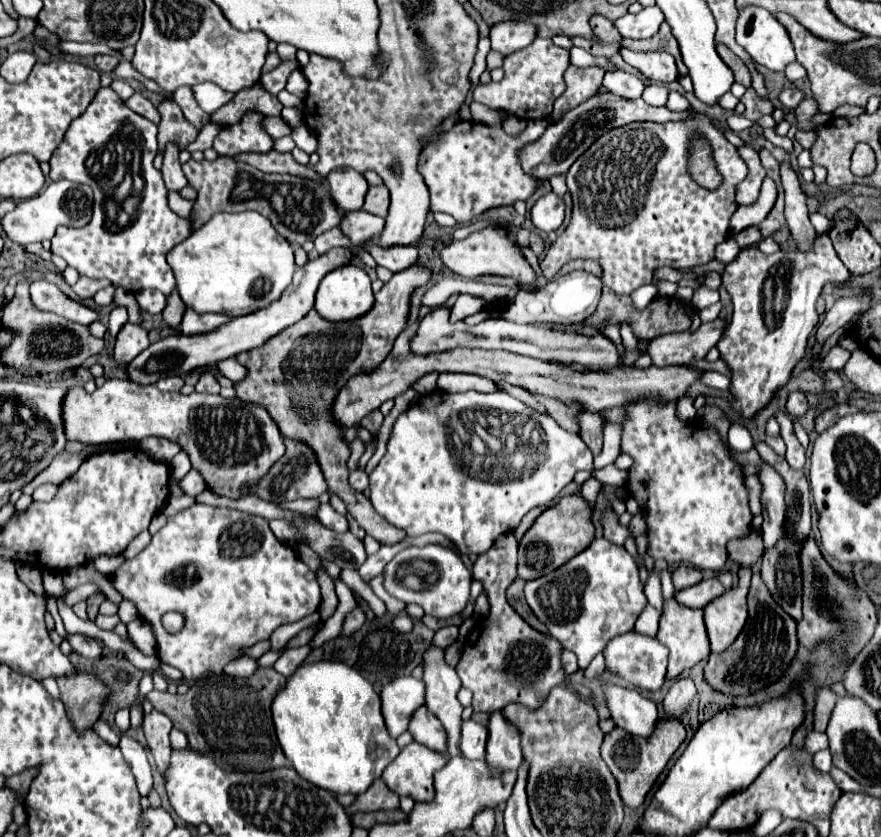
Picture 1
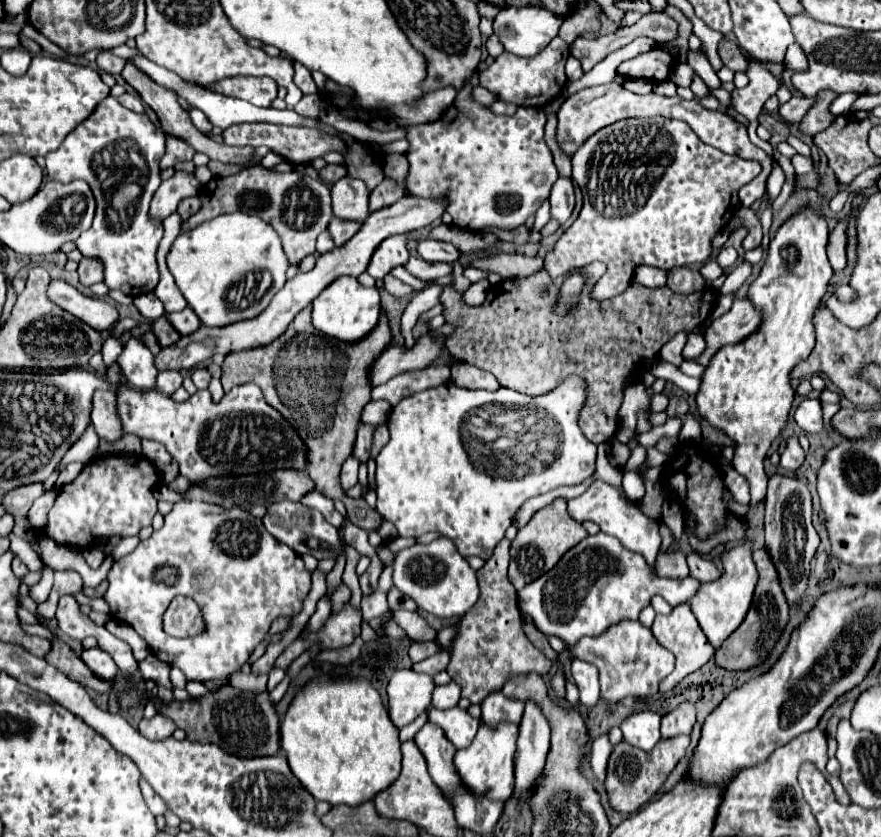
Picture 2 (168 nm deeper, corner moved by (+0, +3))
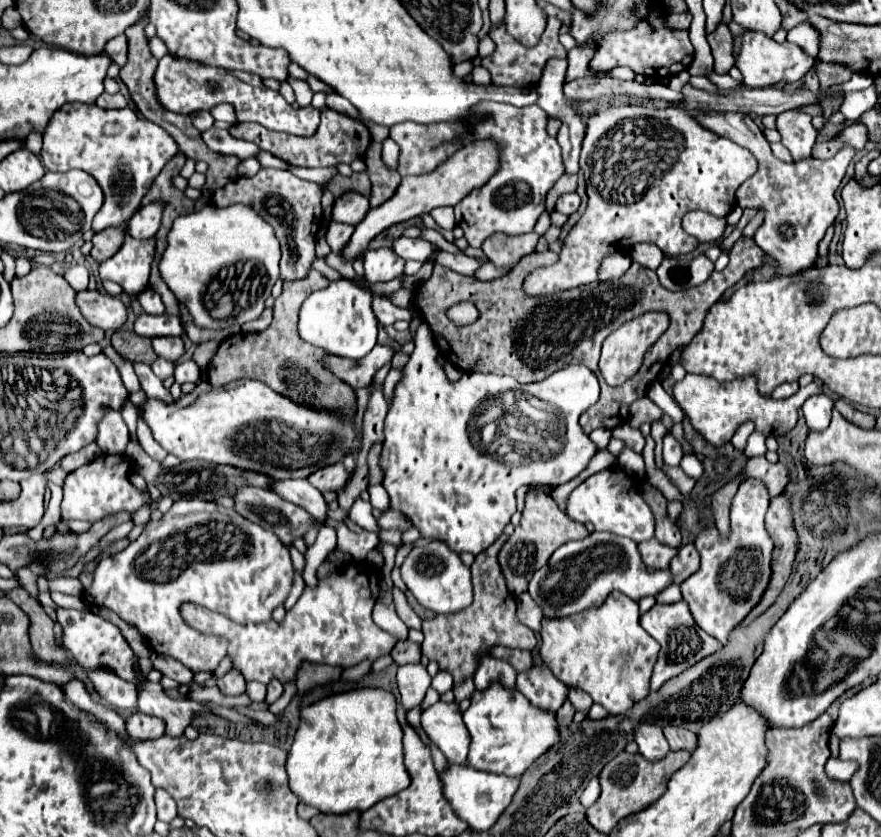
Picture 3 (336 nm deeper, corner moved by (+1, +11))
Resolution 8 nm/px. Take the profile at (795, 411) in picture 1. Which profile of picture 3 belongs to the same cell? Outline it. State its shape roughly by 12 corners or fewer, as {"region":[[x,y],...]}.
{"region":[[824,393],[806,399],[802,411],[810,431],[830,425],[834,401]]}

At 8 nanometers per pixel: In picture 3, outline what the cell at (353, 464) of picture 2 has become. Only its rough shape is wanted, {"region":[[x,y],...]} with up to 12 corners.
{"region":[[342,463],[308,477],[316,489],[336,491],[348,481]]}

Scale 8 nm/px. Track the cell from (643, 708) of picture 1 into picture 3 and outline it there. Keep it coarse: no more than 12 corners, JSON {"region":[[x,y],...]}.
{"region":[[638,725],[636,743],[648,761],[670,751],[658,725]]}

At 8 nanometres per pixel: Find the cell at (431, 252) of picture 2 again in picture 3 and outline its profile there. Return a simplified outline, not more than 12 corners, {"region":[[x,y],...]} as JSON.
{"region":[[398,237],[392,251],[424,263],[436,247],[424,239]]}

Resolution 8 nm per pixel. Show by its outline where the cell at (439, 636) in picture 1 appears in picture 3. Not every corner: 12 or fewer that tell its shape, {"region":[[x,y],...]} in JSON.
{"region":[[402,641],[392,649],[398,665],[418,663],[420,645]]}

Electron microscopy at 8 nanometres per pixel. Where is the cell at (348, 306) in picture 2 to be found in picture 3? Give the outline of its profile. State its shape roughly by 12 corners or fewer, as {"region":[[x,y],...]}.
{"region":[[348,279],[302,303],[302,341],[358,361],[374,349],[372,295]]}

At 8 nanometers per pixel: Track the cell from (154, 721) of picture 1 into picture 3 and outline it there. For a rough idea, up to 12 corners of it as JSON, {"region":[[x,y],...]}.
{"region":[[136,711],[126,719],[134,741],[162,737],[162,721]]}

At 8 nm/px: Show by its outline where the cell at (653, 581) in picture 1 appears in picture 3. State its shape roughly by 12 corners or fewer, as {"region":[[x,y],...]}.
{"region":[[670,585],[656,595],[658,603],[678,603],[680,587]]}

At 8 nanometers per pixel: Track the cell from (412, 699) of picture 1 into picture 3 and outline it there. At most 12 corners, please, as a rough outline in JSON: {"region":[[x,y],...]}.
{"region":[[424,665],[398,667],[406,711],[422,703],[430,675]]}

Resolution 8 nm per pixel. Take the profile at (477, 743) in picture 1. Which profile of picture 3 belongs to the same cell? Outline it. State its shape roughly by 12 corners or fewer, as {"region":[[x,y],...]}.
{"region":[[438,701],[422,729],[452,765],[468,765],[470,733],[458,703]]}

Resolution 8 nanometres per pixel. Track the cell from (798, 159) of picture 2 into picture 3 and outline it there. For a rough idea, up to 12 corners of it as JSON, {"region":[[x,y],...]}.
{"region":[[802,111],[776,117],[796,161],[812,155],[816,129]]}

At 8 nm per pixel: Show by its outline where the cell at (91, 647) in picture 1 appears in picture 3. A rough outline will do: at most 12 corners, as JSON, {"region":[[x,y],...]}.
{"region":[[88,673],[96,693],[118,709],[138,709],[138,691],[114,673]]}

